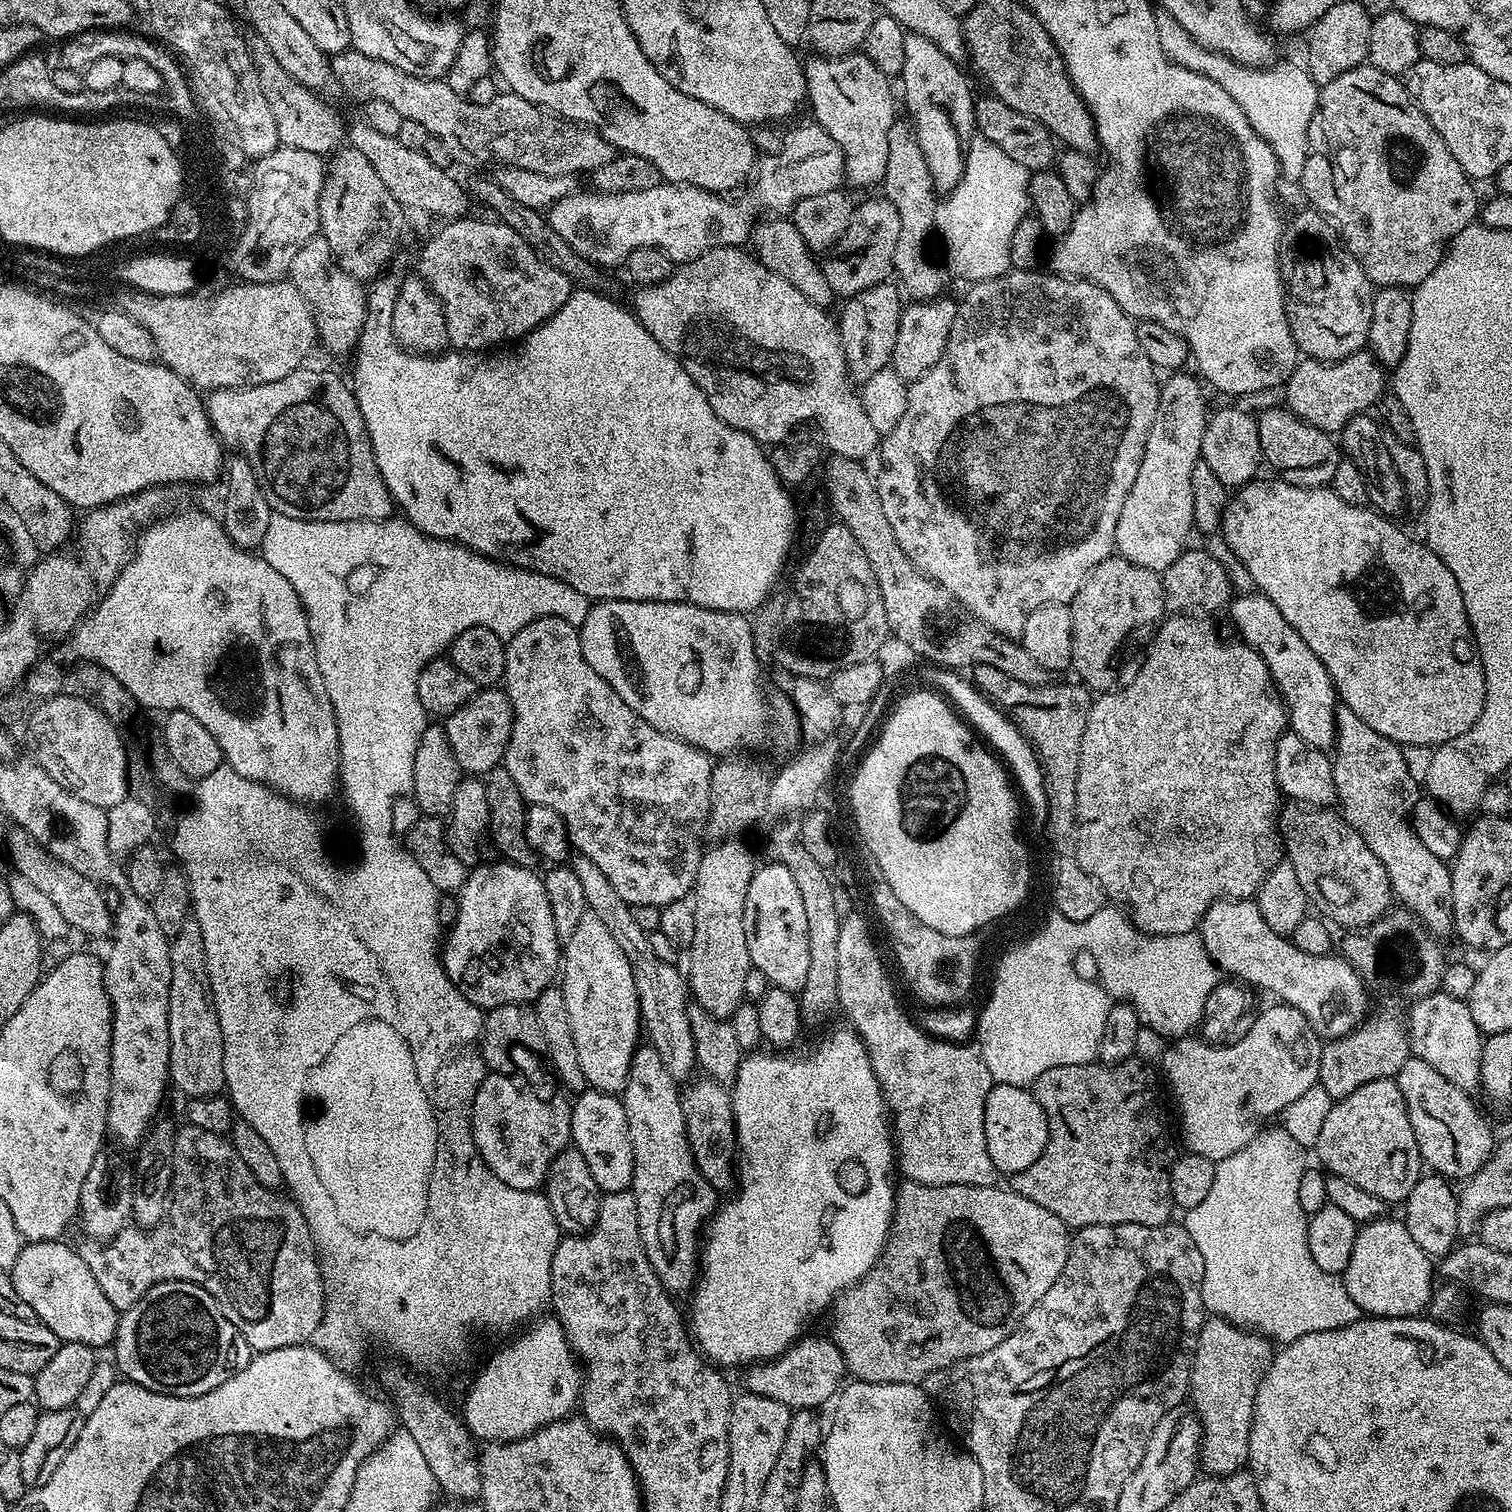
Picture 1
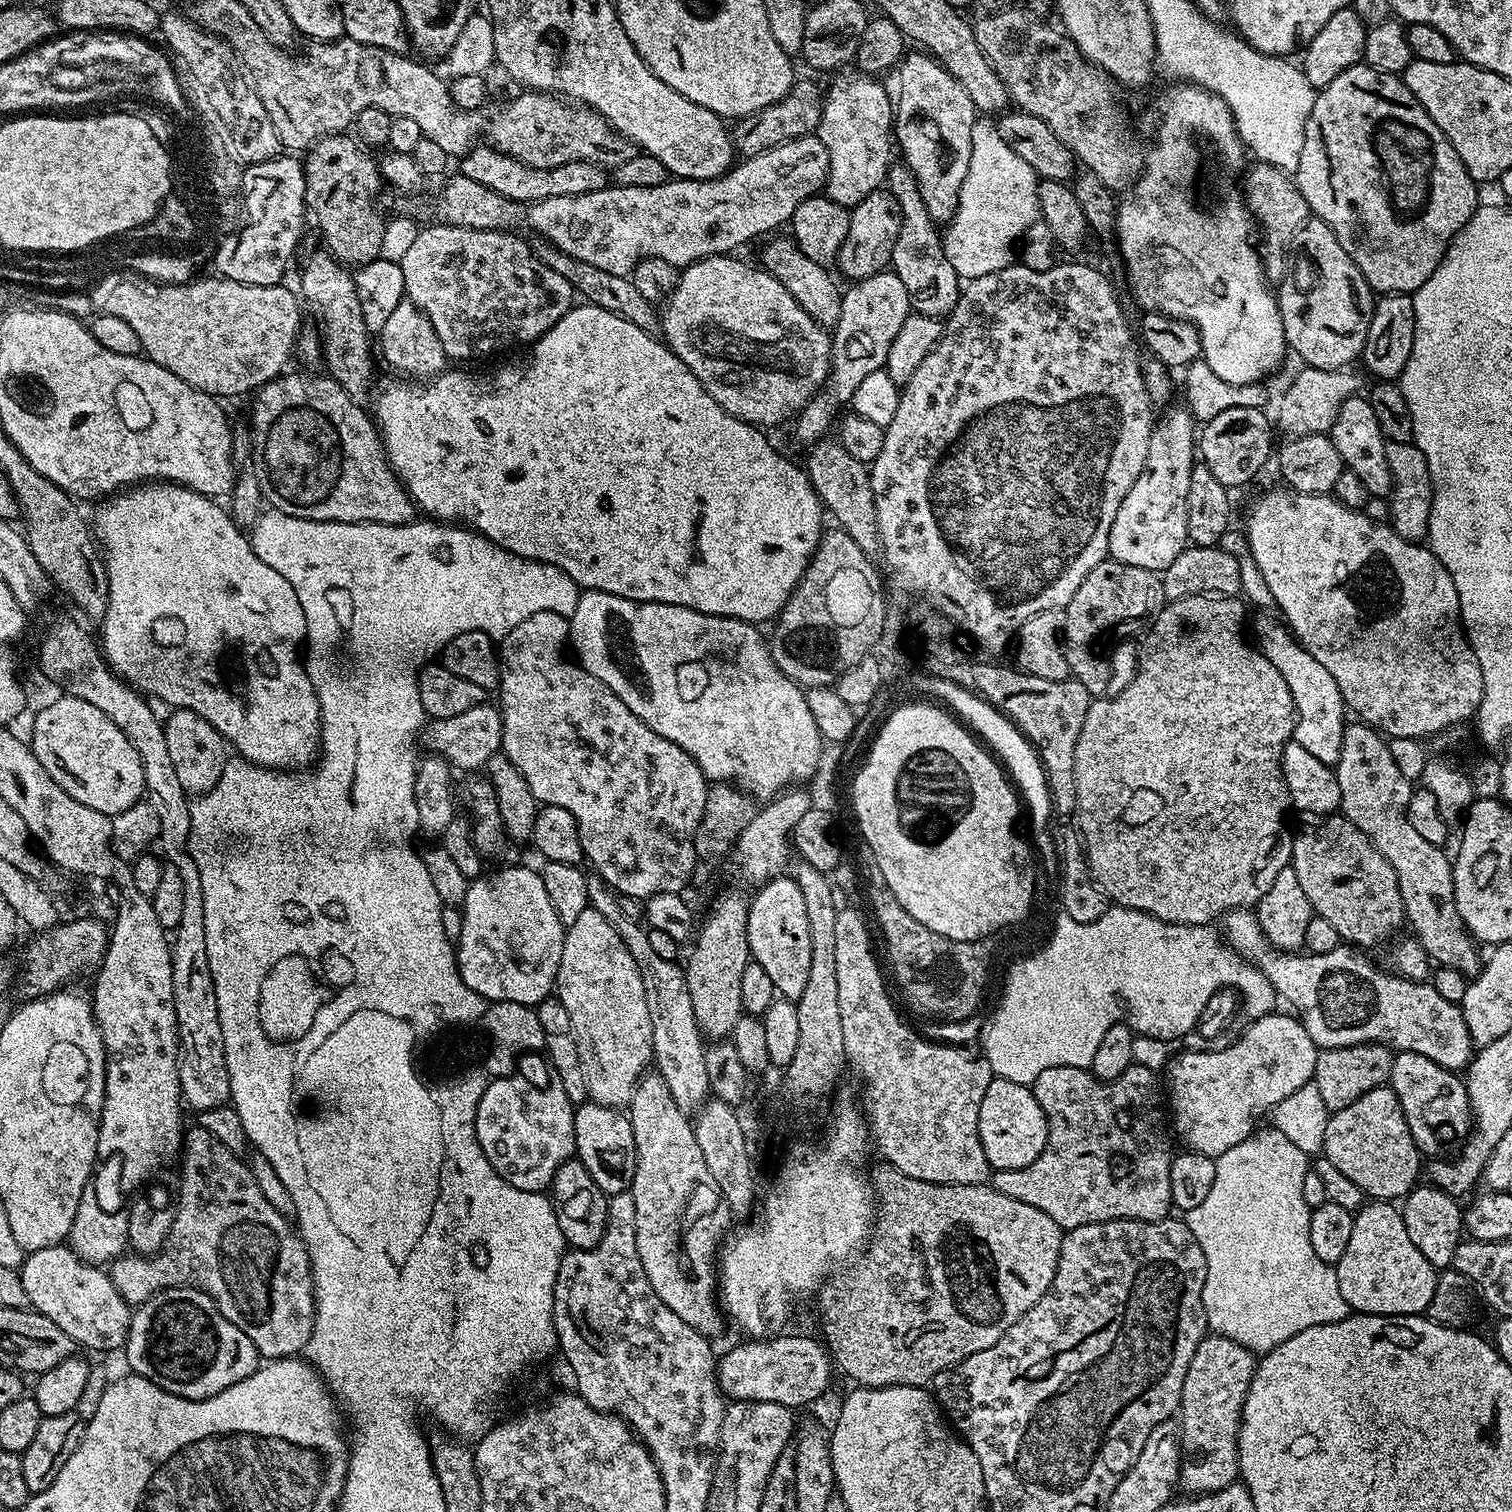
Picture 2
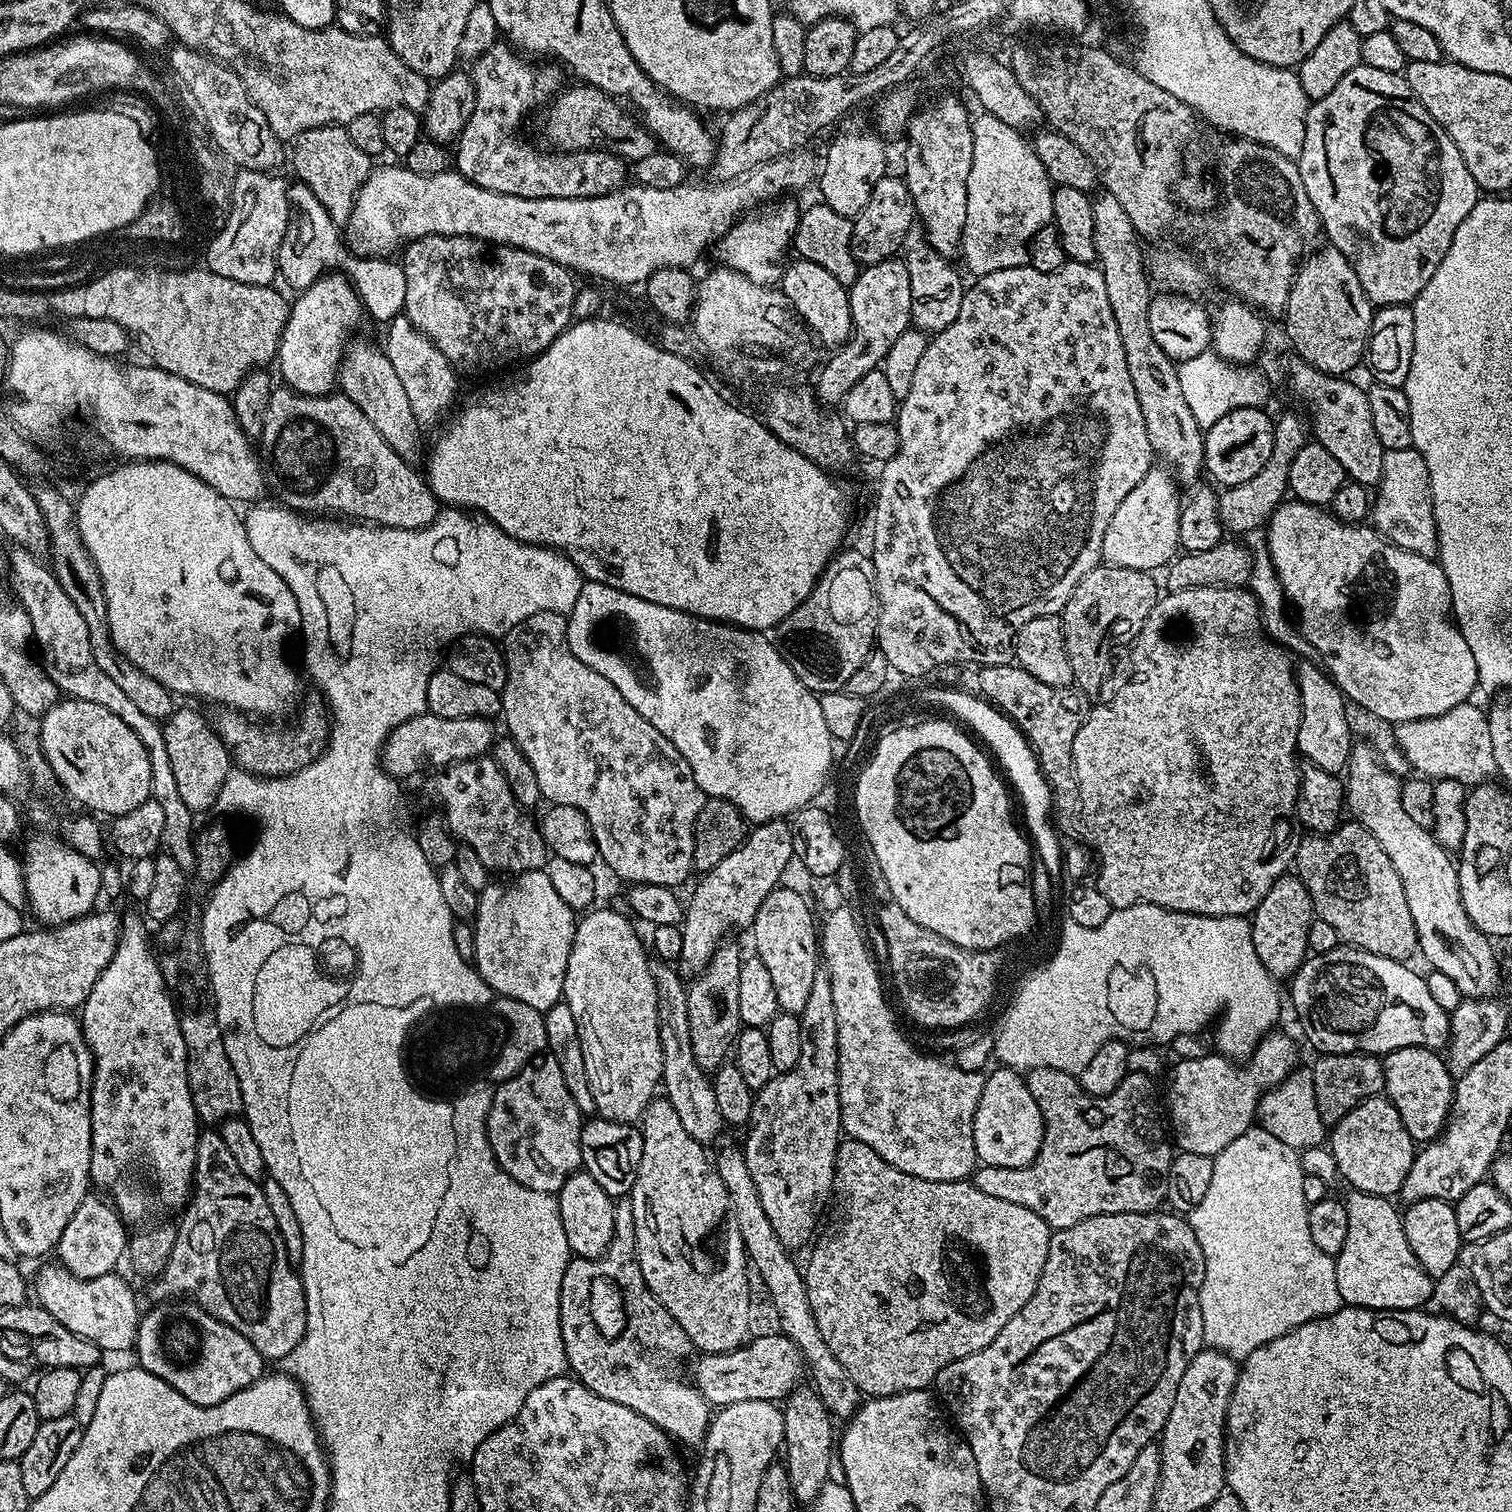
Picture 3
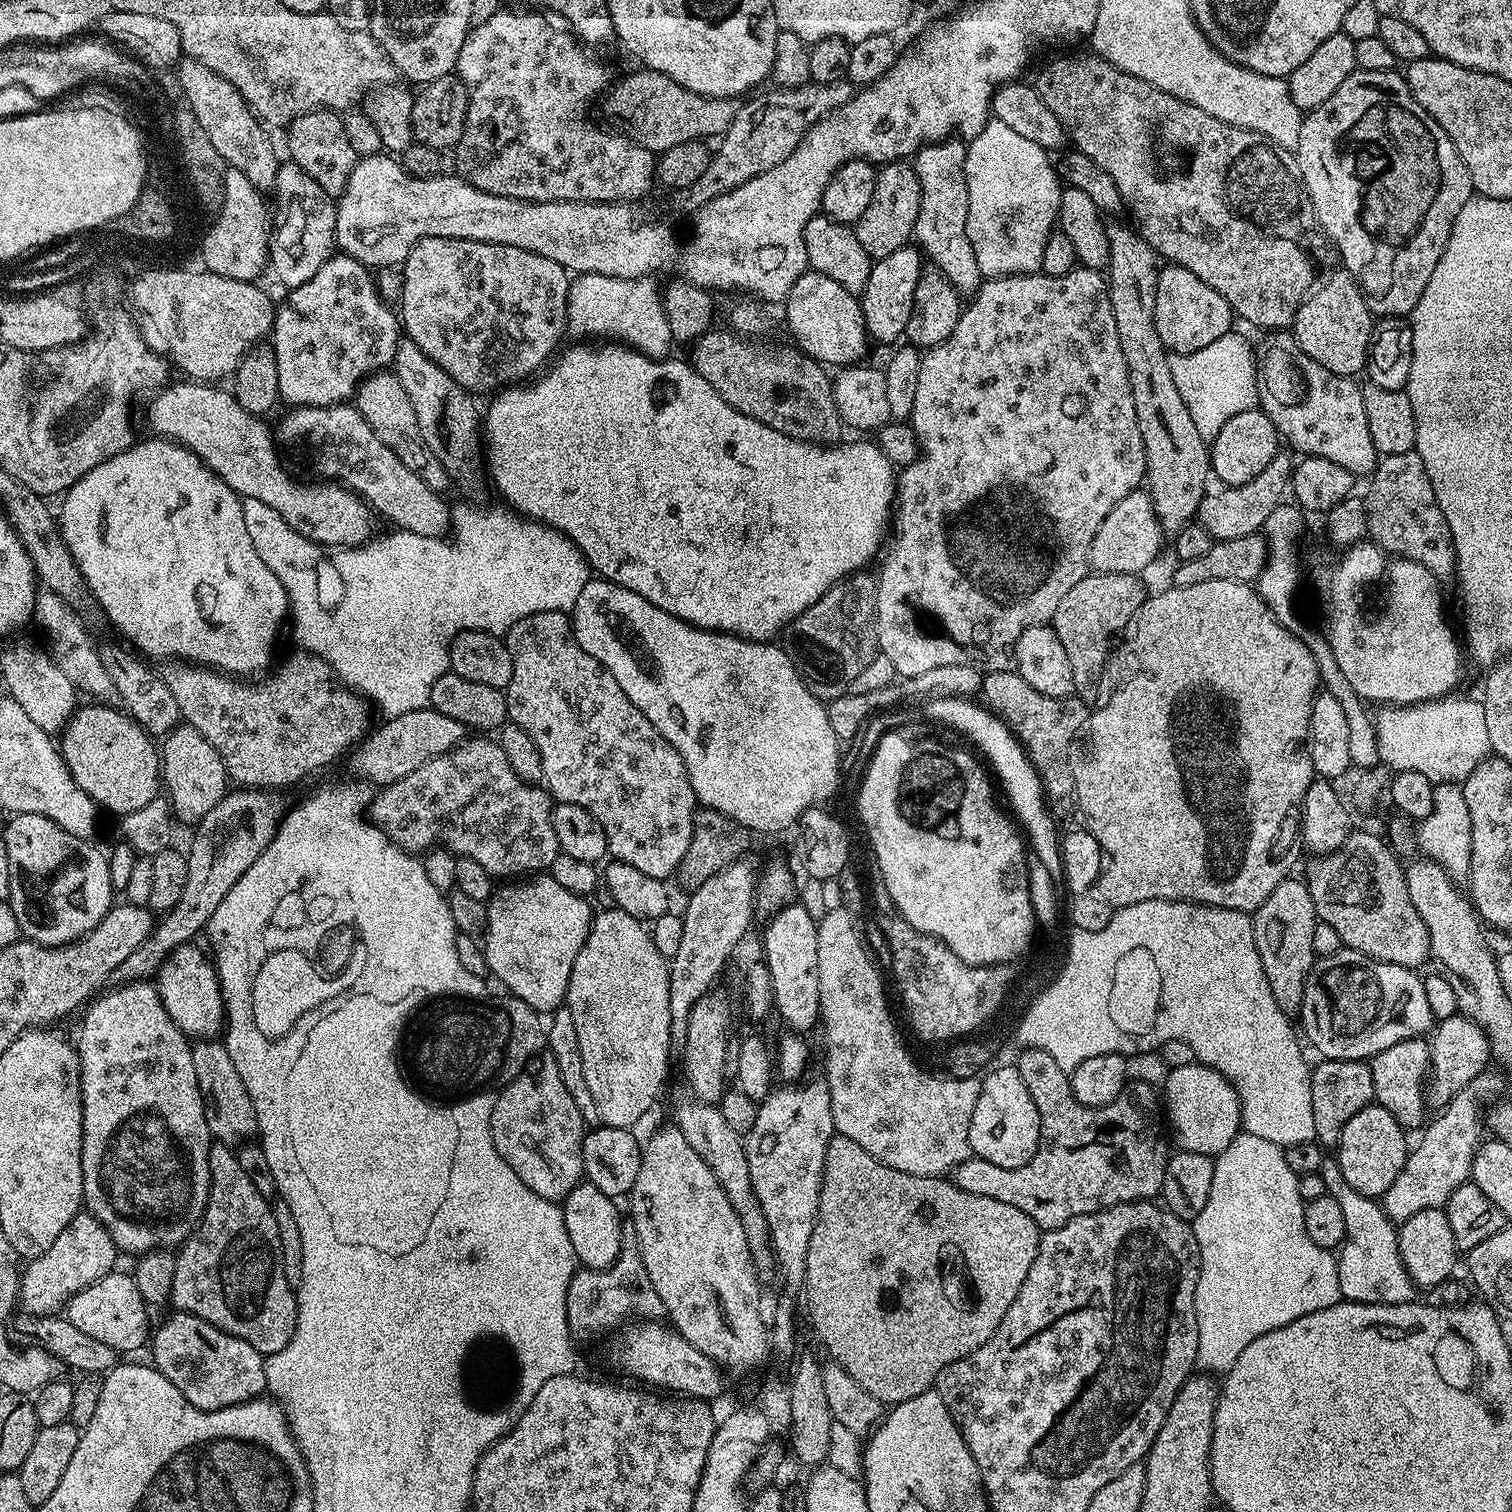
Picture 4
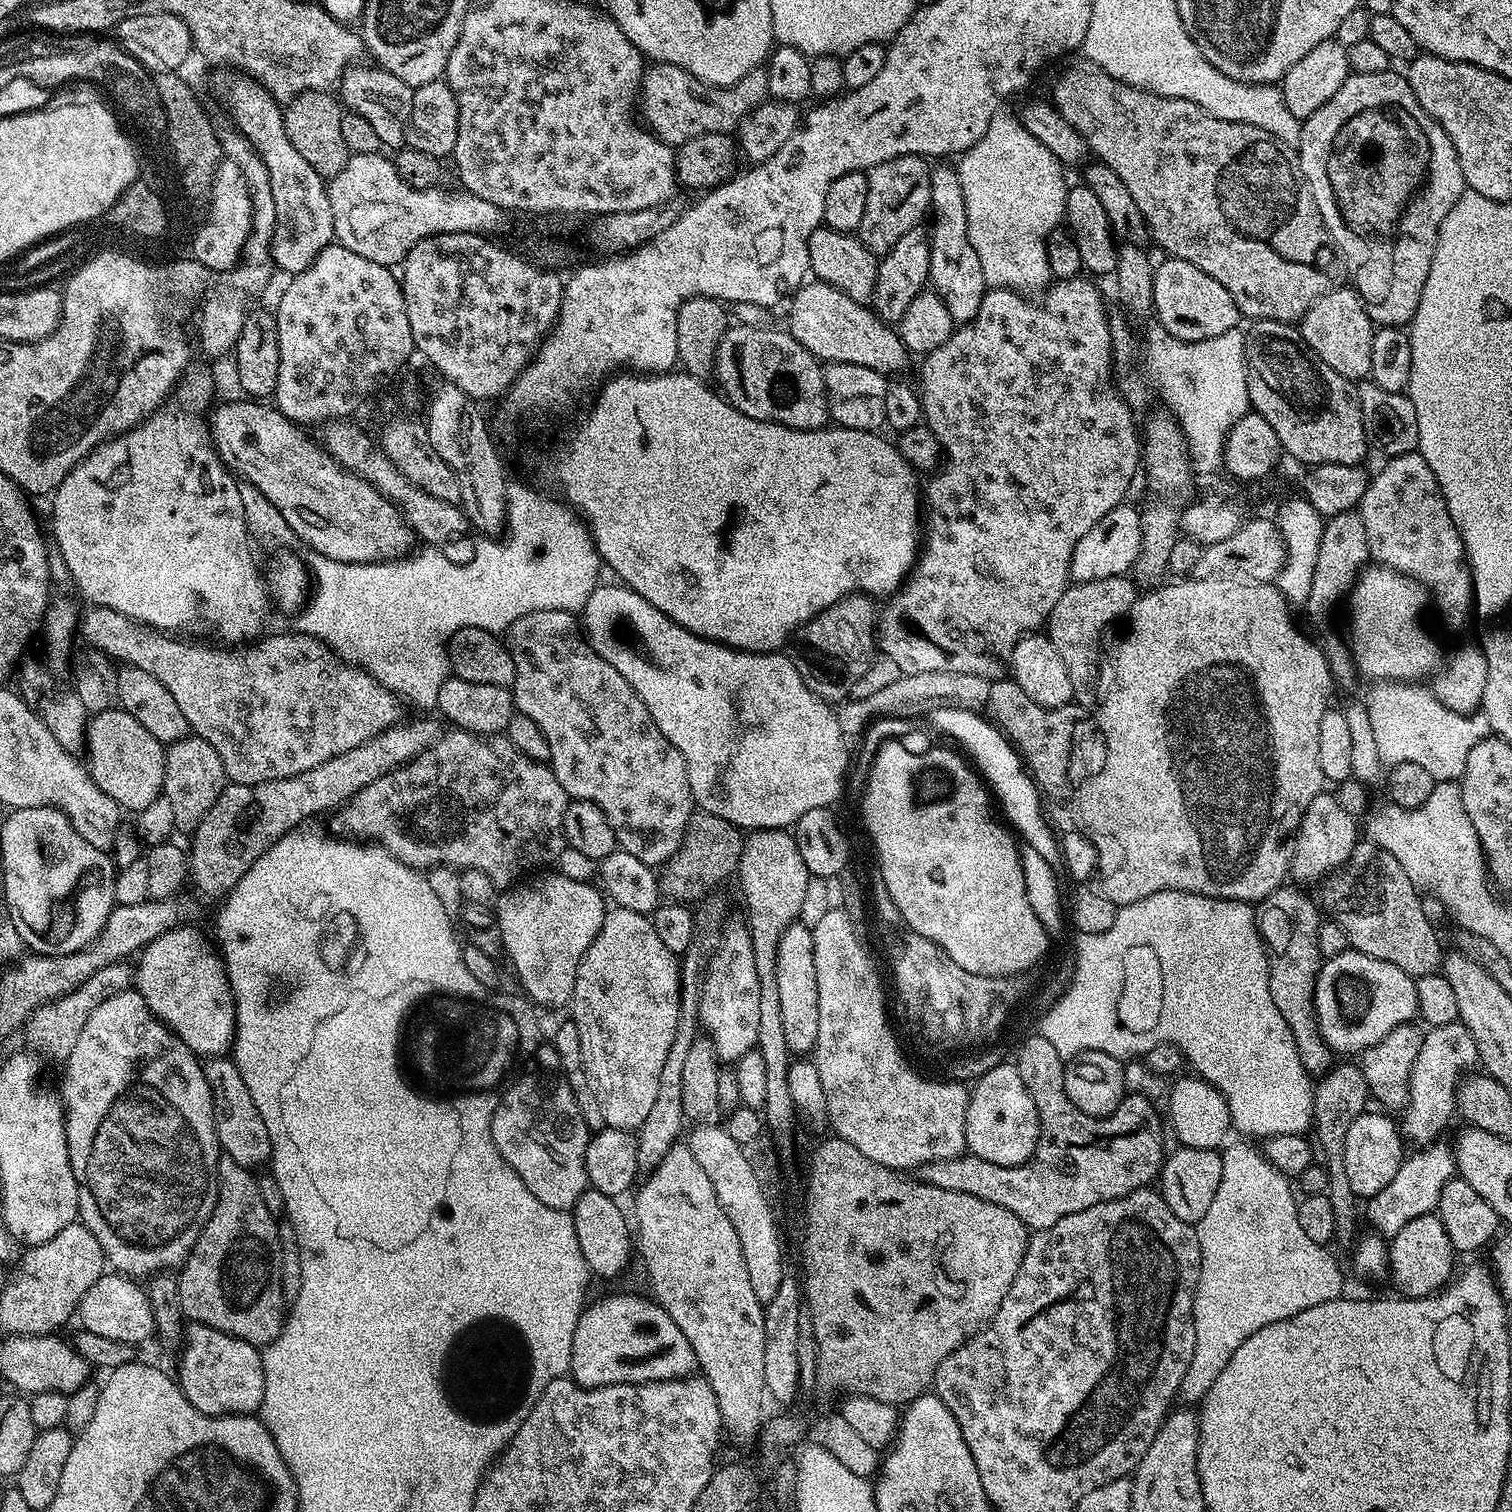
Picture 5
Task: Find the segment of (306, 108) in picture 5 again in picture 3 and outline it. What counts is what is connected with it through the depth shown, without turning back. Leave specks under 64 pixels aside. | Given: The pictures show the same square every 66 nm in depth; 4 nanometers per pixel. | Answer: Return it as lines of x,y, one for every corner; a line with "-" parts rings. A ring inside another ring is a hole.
327,124
306,130
296,137
290,148
290,168
291,164
296,171
295,179
308,184
335,225
344,226
352,213
360,185
374,167
374,160
373,157
362,154
362,150
358,150
358,146
350,142
347,127

